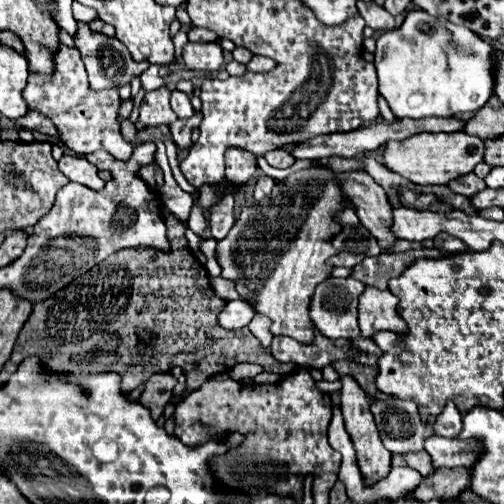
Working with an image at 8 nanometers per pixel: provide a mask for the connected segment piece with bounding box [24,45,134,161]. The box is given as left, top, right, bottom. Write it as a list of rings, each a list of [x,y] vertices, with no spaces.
[[[60,45],[60,53],[56,55],[56,73],[52,77],[40,77],[36,73],[32,73],[28,77],[28,85],[24,89],[24,99],[28,103],[30,109],[34,111],[40,111],[44,113],[60,131],[60,137],[62,141],[78,155],[86,155],[86,153],[92,153],[96,149],[106,149],[112,157],[120,159],[120,161],[126,161],[130,155],[132,155],[132,145],[126,143],[120,135],[120,125],[116,121],[116,115],[118,115],[118,107],[120,107],[120,99],[118,99],[118,91],[116,89],[108,89],[108,91],[100,91],[100,93],[92,93],[88,89],[88,79],[86,79],[86,73],[84,73],[84,63],[80,59],[80,53],[78,49],[70,49],[66,45]]]

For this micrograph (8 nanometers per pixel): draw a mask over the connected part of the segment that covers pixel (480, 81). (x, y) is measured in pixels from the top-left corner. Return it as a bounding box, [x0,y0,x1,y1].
[374,11,496,119]

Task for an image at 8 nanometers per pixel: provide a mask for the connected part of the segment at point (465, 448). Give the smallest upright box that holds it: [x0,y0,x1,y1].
[424,437,480,467]

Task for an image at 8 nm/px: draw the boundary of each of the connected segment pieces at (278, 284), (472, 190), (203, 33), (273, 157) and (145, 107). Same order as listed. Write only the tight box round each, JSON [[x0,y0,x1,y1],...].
[[216,165,344,345],[448,173,486,197],[188,27,218,43],[264,149,294,169],[140,87,178,127]]

